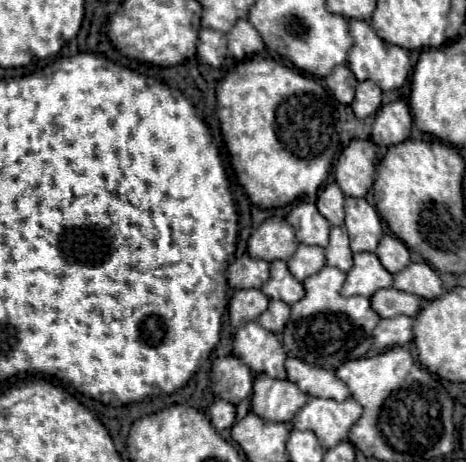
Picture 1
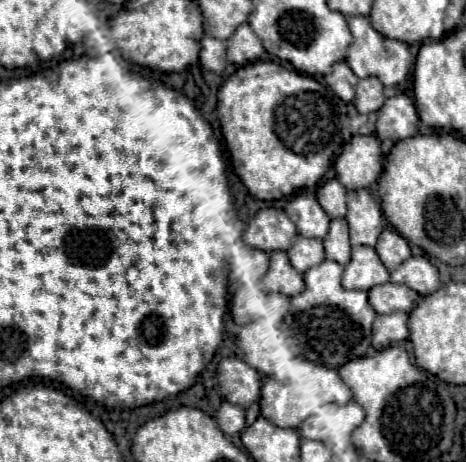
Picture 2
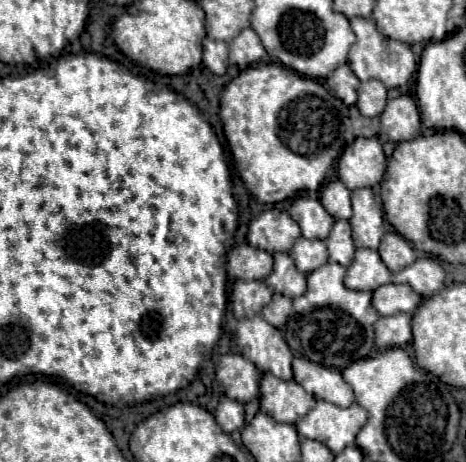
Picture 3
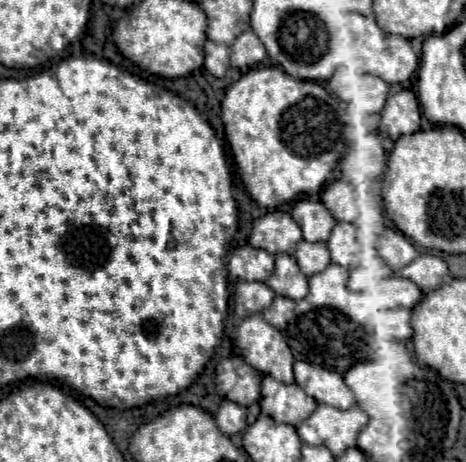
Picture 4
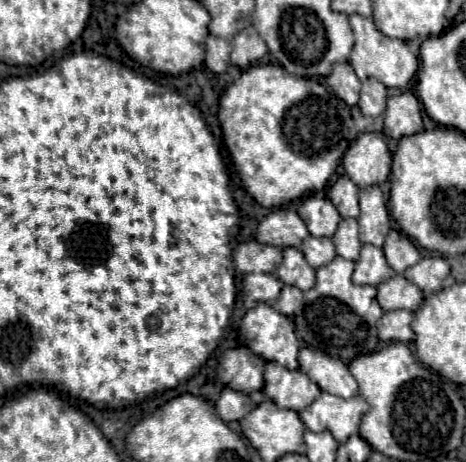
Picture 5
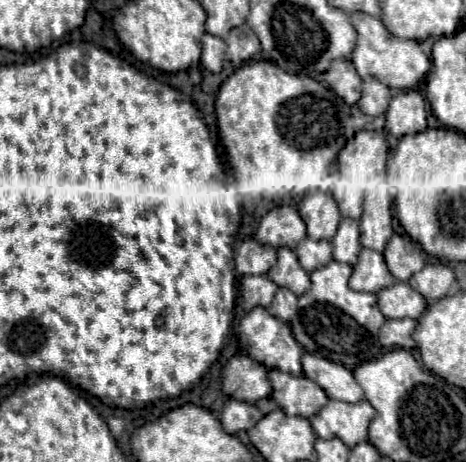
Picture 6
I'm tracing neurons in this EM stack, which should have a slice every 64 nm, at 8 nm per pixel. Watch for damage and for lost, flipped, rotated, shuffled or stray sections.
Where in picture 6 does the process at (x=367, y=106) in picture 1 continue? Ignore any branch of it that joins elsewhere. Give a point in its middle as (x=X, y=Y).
(x=374, y=103)

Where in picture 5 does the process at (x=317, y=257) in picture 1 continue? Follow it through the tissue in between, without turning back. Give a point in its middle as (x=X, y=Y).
(x=318, y=252)

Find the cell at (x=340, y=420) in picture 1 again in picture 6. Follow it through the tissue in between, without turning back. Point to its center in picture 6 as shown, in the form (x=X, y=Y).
(x=350, y=423)

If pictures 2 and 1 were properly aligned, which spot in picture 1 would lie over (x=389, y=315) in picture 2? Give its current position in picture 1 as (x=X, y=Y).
(x=394, y=317)

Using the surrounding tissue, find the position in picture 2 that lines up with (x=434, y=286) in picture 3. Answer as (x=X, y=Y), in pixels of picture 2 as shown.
(x=432, y=283)

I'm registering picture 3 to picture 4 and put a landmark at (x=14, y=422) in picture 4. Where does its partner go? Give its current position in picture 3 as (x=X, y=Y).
(x=14, y=418)

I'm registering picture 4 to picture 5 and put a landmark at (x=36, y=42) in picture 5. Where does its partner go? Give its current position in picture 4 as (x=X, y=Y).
(x=35, y=44)

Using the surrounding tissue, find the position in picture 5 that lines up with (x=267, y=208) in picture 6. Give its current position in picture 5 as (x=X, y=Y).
(x=267, y=211)

